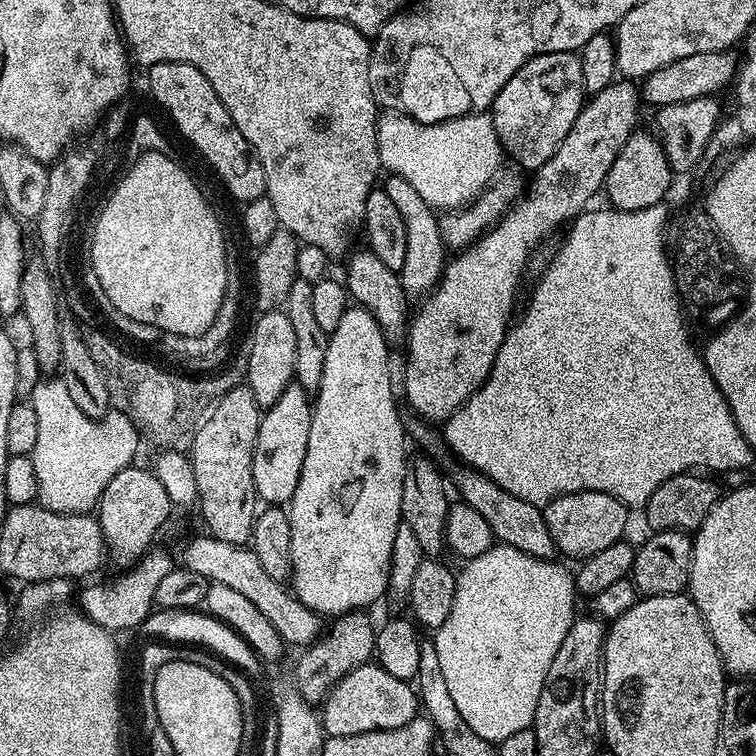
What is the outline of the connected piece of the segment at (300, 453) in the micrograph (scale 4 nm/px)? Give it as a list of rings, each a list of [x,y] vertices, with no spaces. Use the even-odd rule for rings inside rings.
[[[289,386],[261,415],[256,445],[252,455],[252,473],[256,495],[261,501],[274,506],[287,505],[298,486],[302,462],[310,442],[310,422],[314,408],[309,395],[298,386]]]

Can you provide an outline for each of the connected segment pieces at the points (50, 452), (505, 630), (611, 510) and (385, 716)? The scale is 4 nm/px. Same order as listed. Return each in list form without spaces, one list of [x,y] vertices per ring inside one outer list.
[[[63,379],[47,380],[50,381],[42,385],[34,397],[38,414],[38,442],[30,455],[36,475],[35,495],[39,507],[51,512],[88,514],[97,507],[110,478],[133,463],[136,443],[141,443],[142,437],[130,418],[117,415],[116,420],[101,422],[90,417],[74,406]]]
[[[501,542],[488,547],[477,556],[465,559],[463,563],[464,569],[456,576],[456,588],[452,594],[452,609],[448,612],[446,620],[442,622],[442,626],[435,629],[434,632],[434,636],[436,636],[434,643],[438,650],[438,666],[442,666],[442,679],[446,681],[446,690],[450,690],[450,698],[454,698],[454,706],[470,710],[473,714],[478,714],[478,718],[493,714],[506,718],[506,714],[510,714],[514,706],[535,706],[542,694],[542,686],[546,682],[550,662],[554,662],[554,654],[558,654],[558,646],[562,646],[562,638],[566,638],[572,621],[577,615],[576,600],[578,601],[578,596],[574,591],[574,580],[570,572],[567,572],[560,564],[552,564],[551,559],[540,559],[514,545]]]
[[[566,492],[563,496],[555,496],[542,508],[546,530],[555,547],[568,556],[583,558],[598,554],[598,550],[606,550],[606,546],[614,546],[619,540],[625,539],[624,531],[628,528],[629,509],[618,498],[605,492]]]
[[[370,662],[337,679],[326,700],[322,723],[329,737],[398,730],[418,715],[417,689],[409,681],[394,678],[394,674],[386,674],[386,670]]]

